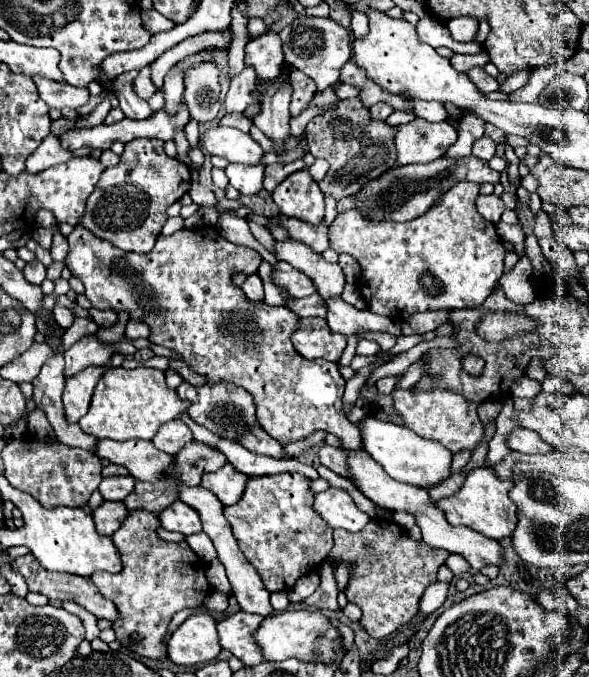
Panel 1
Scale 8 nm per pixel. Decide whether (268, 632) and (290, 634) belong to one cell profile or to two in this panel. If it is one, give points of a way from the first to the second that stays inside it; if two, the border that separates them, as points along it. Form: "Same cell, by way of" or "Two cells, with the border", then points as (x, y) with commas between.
Same cell, by way of (280, 632)

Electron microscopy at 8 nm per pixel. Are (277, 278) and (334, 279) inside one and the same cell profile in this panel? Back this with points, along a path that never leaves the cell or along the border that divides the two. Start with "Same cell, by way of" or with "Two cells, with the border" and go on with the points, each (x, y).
Two cells, with the border (278, 261), (287, 262), (296, 270), (300, 270), (302, 274), (306, 274), (314, 283), (316, 293)

